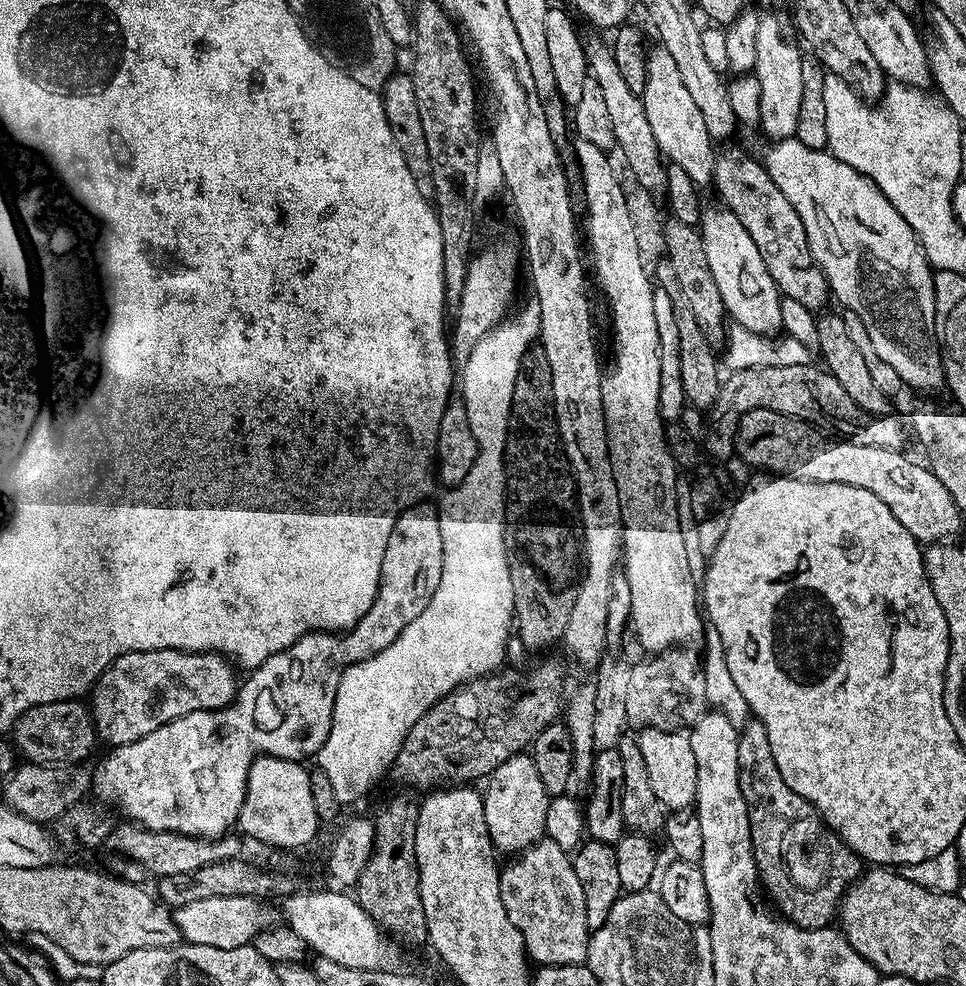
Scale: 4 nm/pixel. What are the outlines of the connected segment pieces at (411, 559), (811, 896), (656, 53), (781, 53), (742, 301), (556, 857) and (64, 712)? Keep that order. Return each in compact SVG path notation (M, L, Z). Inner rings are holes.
M417 502L404 509L397 515L394 526L390 530L390 538L386 538L386 550L382 554L382 570L380 571L380 581L376 587L376 596L372 599L370 610L353 626L339 634L330 632L307 632L305 636L295 640L288 648L283 648L280 652L275 652L273 656L264 659L258 668L251 669L248 681L241 683L236 689L236 699L231 704L227 704L224 708L215 708L214 710L202 710L194 714L186 714L182 718L174 718L166 726L162 726L158 730L154 730L150 734L146 734L146 738L142 738L138 742L130 742L122 744L111 749L112 752L100 765L97 766L96 772L91 773L90 788L93 793L97 792L103 803L117 804L120 812L131 823L147 828L150 832L177 832L178 834L186 834L187 836L199 836L201 840L219 840L220 837L229 835L230 826L233 827L237 823L240 816L240 807L243 804L244 792L247 790L247 776L251 768L251 764L257 756L263 754L265 756L276 756L279 759L303 761L303 756L312 756L323 749L326 738L330 734L330 726L334 718L334 710L338 706L338 682L340 675L346 671L349 666L354 666L360 660L370 658L374 654L378 654L382 650L386 650L386 646L390 646L390 642L394 642L394 638L398 638L398 634L402 630L406 630L406 626L410 622L414 622L414 618L418 618L418 614L422 614L422 610L426 610L426 606L430 606L430 598L434 598L434 594L438 590L438 582L444 580L442 572L442 558L444 557L444 530L442 527L441 517L425 502Z
M784 853L780 856L754 856L756 874L761 889L768 891L768 896L773 900L775 911L783 919L797 924L799 928L826 928L837 919L840 899L847 892L851 884L855 884L862 875L862 861L859 856L830 856L828 868L824 872L824 878L818 886L812 886L814 892L800 892L792 882L788 880Z
M663 46L655 47L647 49L646 86L642 93L646 106L646 118L650 121L654 142L660 148L661 157L682 166L682 170L686 170L686 174L690 174L690 178L695 184L698 186L711 185L717 153L712 152L714 141L706 130L702 110L698 110L698 105L687 92L686 85L682 82L682 73L678 71L674 58L670 58L670 54Z
M761 15L758 22L758 58L754 69L758 90L761 91L758 128L764 131L772 142L790 140L796 135L802 99L803 60L801 45L796 44L792 44L791 38L784 33L784 24L778 17Z
M727 206L720 208L705 207L700 214L700 237L702 246L706 246L706 262L710 265L710 274L714 274L714 282L718 285L718 294L722 294L725 313L733 325L745 327L754 334L775 337L783 329L780 287L770 278L770 270L766 270L766 262L762 262L762 254L758 246L754 246L754 238L750 238L746 226L738 222L738 218Z
M541 838L531 848L524 849L508 865L499 869L500 901L506 908L510 922L518 928L524 939L524 950L529 961L537 965L583 964L588 958L590 925L586 918L586 898L582 894L582 882L574 874L572 856L553 840Z
M79 699L59 700L26 710L16 719L10 732L15 751L30 764L76 766L84 762L98 745L98 737L96 727L92 724L89 705L80 703L84 702Z

